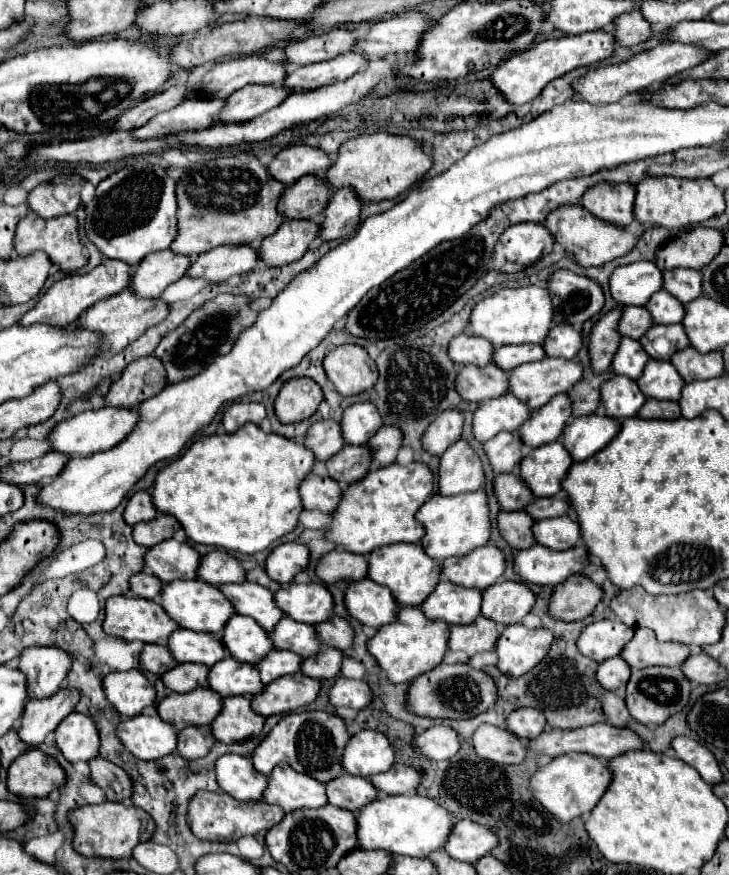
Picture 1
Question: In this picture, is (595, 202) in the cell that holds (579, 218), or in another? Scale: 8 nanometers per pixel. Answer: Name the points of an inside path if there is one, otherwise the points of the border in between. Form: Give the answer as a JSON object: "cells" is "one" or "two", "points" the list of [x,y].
{"cells":"two","points":[[581,205],[590,214],[592,214],[593,217],[599,218],[601,221],[604,222],[608,222],[609,225],[619,226],[621,229],[626,229]]}

